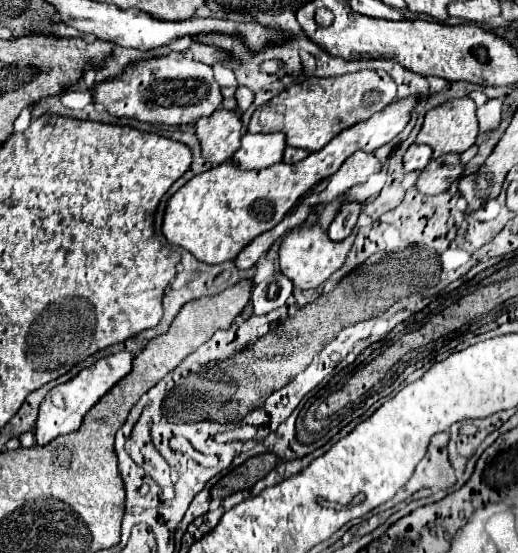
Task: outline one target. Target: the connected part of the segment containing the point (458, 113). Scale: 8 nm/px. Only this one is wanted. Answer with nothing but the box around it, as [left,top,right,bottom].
[417,98,477,158]

